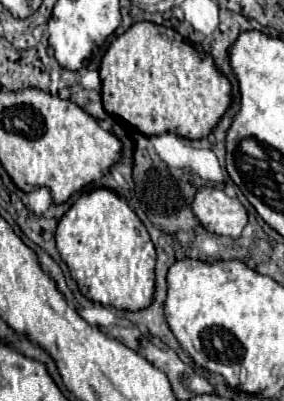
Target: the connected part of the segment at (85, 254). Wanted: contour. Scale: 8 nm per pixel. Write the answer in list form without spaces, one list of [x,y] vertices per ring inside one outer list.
[[[107,188],[83,192],[59,220],[55,240],[61,260],[69,266],[69,272],[77,282],[81,294],[87,296],[91,302],[113,306],[119,310],[141,310],[151,304],[155,290],[155,248],[145,224],[127,206],[127,200],[123,196],[117,196],[113,190]]]

